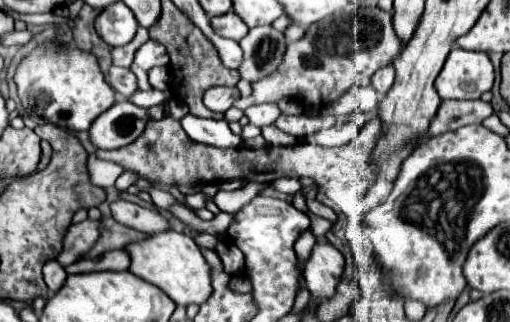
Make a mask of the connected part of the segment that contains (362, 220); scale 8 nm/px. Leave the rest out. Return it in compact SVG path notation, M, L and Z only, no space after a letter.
M164 117L160 121L150 121L146 127L146 133L138 137L134 143L114 151L96 149L96 157L114 161L148 181L160 181L166 185L216 183L216 181L232 179L232 177L238 177L244 181L258 181L258 183L272 183L274 179L280 179L280 177L296 177L296 179L310 177L316 181L318 187L330 191L326 194L326 203L338 216L330 234L326 234L328 241L338 250L350 250L348 235L352 237L352 233L362 229L362 233L358 233L354 241L360 241L360 243L366 241L370 243L370 249L374 251L370 237L364 233L364 225L366 225L366 215L370 213L366 211L366 191L370 187L370 181L374 181L370 151L376 139L380 137L380 127L382 125L378 119L370 119L368 123L362 125L358 137L342 147L318 147L308 143L298 143L292 147L270 145L262 149L248 149L248 147L220 149L220 147L210 147L210 145L190 141L190 137L180 127L180 121L172 117Z

